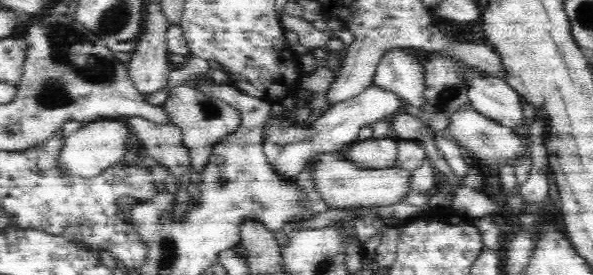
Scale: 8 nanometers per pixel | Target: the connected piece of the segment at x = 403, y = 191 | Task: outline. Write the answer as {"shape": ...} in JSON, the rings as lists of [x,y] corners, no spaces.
{"shape":[[[333,152],[319,155],[319,161],[315,161],[313,166],[315,169],[311,177],[313,177],[314,189],[331,210],[369,207],[369,205],[393,205],[405,201],[407,193],[411,193],[411,170],[405,170],[401,166],[380,170],[361,169],[349,159],[336,159]]]}

